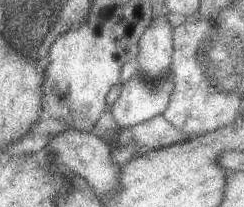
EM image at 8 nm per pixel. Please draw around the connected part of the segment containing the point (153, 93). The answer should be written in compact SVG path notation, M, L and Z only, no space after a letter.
M170 69L163 78L153 82L144 81L135 73L129 81L118 84L118 97L109 107L116 125L127 128L161 114L172 84Z

